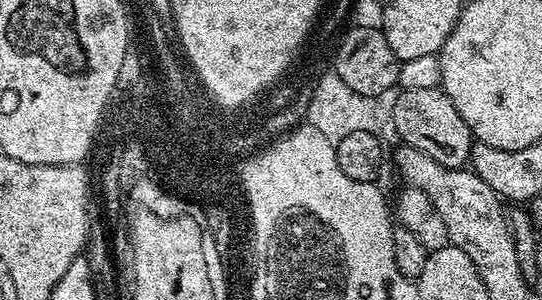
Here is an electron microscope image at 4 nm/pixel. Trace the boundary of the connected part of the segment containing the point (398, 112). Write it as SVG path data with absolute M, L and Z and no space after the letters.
M441 87L432 90L402 90L394 108L397 139L403 145L410 145L434 158L441 166L448 168L463 167L470 159L472 137L460 110L452 106Z

